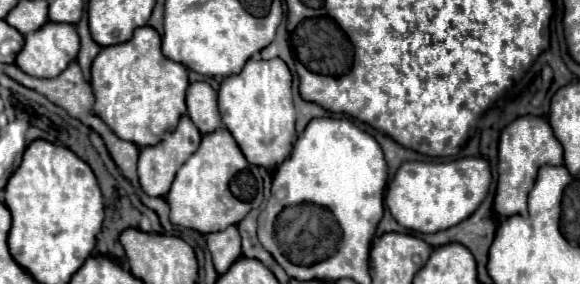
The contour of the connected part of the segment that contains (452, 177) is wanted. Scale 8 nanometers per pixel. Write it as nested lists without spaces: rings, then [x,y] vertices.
[[[480,156],[452,162],[404,162],[388,186],[386,206],[404,228],[432,234],[466,220],[486,198],[490,180],[490,164]]]

